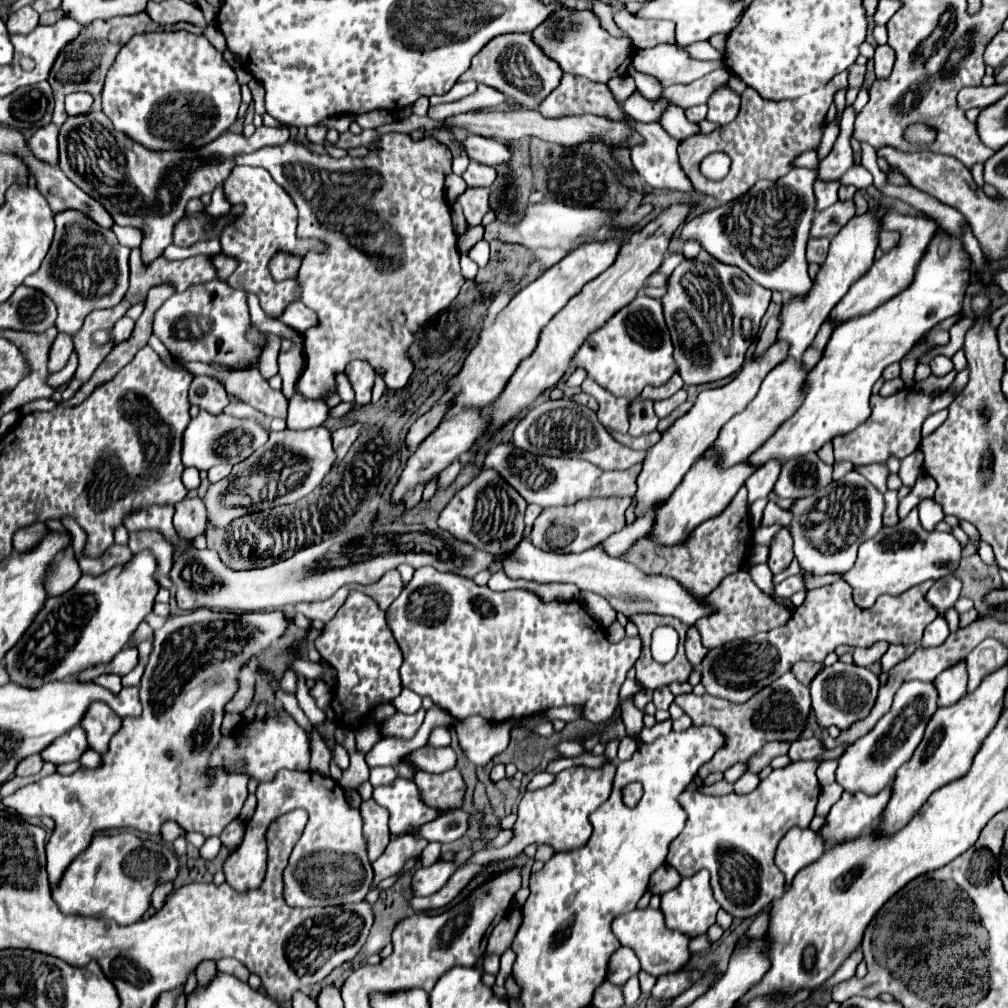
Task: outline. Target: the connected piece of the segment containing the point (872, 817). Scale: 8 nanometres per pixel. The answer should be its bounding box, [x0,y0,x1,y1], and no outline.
[818,789,890,847]

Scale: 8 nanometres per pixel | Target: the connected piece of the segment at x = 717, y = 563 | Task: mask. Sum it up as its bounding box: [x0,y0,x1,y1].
[626,487,752,597]

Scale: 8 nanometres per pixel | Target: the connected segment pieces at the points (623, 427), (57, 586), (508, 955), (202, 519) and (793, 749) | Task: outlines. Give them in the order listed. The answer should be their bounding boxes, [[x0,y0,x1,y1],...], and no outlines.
[[582,379,628,433],[46,544,80,593],[496,949,516,987],[174,497,206,539],[788,737,826,761]]

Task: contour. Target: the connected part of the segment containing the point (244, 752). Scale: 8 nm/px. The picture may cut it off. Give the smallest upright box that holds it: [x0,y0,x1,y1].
[210,711,310,783]

